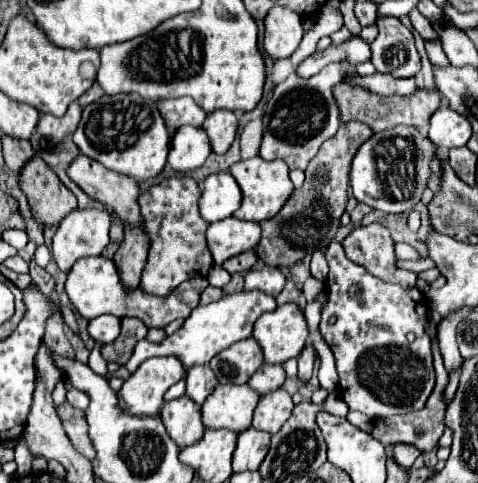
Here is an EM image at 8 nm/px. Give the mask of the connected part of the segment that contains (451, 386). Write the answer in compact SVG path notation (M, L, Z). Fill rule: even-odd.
M458 366L458 368L450 374L449 383L444 393L447 404L449 404L454 398L460 380L460 372L462 372L462 366Z

